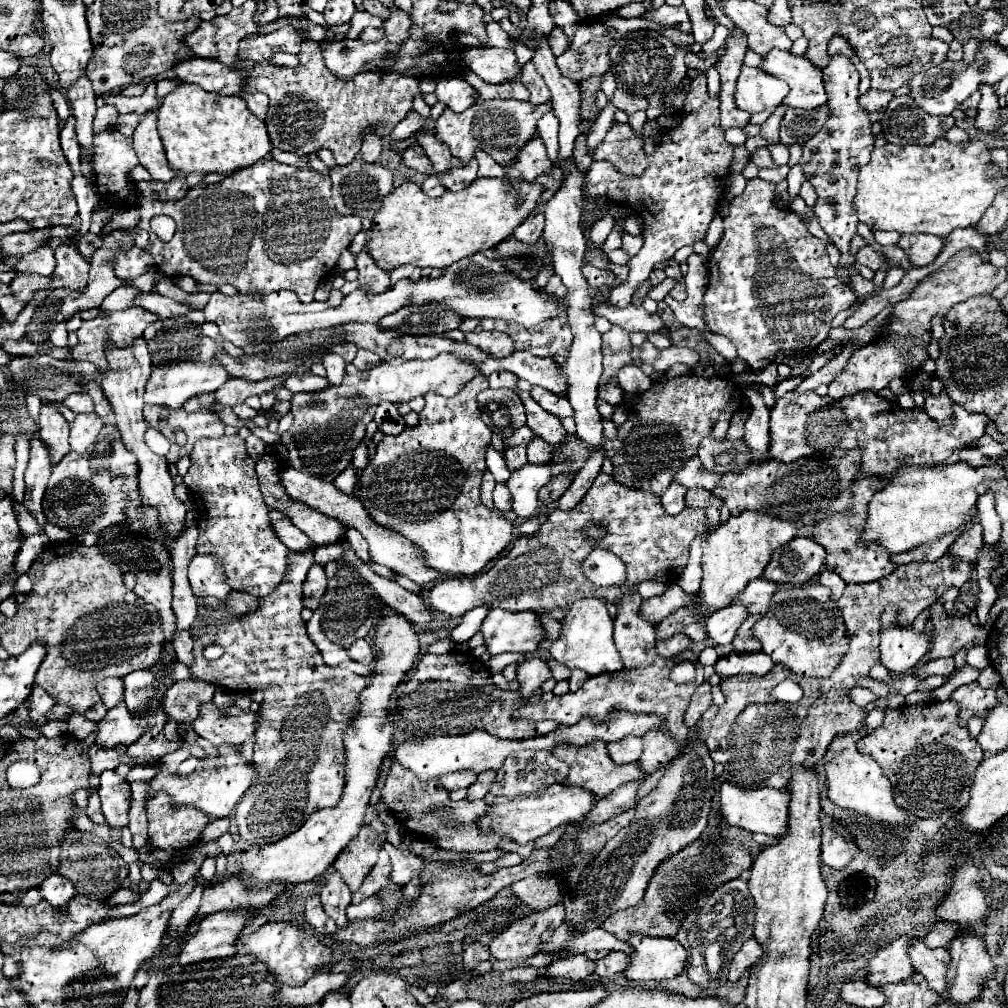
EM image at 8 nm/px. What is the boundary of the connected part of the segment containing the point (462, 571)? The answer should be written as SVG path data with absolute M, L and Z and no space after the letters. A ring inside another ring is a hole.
M479 375L469 381L455 397L441 397L437 393L425 395L425 409L417 427L407 427L401 435L385 435L377 445L377 453L369 459L359 477L359 499L365 503L373 521L401 533L423 549L427 565L443 575L477 575L493 561L513 539L513 521L507 521L501 511L487 509L479 499L481 477L487 471L485 451L491 441L491 429L481 421L477 407L477 393L487 389L487 377Z

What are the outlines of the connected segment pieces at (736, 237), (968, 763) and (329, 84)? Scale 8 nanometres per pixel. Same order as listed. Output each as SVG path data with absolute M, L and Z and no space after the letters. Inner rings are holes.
M751 179L747 181L747 187L745 191L735 197L731 201L731 211L729 215L725 217L725 233L721 237L721 243L715 247L715 251L711 253L709 257L709 285L707 285L707 293L705 293L705 321L709 325L709 331L711 333L717 333L717 335L725 335L727 339L733 341L733 345L737 347L737 353L739 357L755 371L763 371L769 363L775 363L775 361L781 361L781 357L795 357L795 355L803 355L803 353L809 353L813 351L819 343L823 343L827 337L829 337L829 331L831 331L831 321L833 317L843 311L843 309L849 309L853 303L855 303L855 293L851 291L851 287L847 283L843 283L833 265L829 263L829 255L827 255L827 243L813 237L805 223L795 215L795 213L787 213L785 209L779 209L775 205L775 195L773 195L773 183L767 183L763 179Z
M951 699L923 701L917 705L901 705L897 709L885 709L883 725L857 743L857 749L861 753L869 753L881 765L883 773L889 777L893 785L895 801L903 803L901 807L907 809L909 815L925 813L925 821L931 821L935 817L951 819L955 811L959 811L963 805L969 803L967 787L973 783L975 771L983 761L983 749L975 739L969 737L969 731L959 729L957 717L959 717L959 707Z
M303 41L297 57L297 67L279 67L271 61L257 63L249 73L249 81L243 81L239 71L195 55L179 59L173 71L177 81L189 81L219 95L239 95L239 91L240 95L244 91L265 93L269 97L265 125L273 147L291 151L299 157L329 149L333 151L337 165L347 165L355 159L361 147L361 133L365 129L375 127L381 135L387 135L399 121L403 121L413 107L413 95L420 92L418 78L399 75L395 71L361 71L353 79L343 81L325 67L321 45L317 41Z

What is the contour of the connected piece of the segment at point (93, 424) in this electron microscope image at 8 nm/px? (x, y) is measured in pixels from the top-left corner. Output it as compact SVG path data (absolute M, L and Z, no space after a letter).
M77 415L71 421L71 435L69 435L69 445L77 453L85 453L97 439L99 431L103 427L103 421L95 415Z

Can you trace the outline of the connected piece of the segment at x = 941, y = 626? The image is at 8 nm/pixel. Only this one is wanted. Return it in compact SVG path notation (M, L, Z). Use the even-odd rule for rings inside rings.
M943 617L931 619L937 635L931 641L929 659L953 657L959 649L975 645L986 645L990 629L975 627L963 617Z

